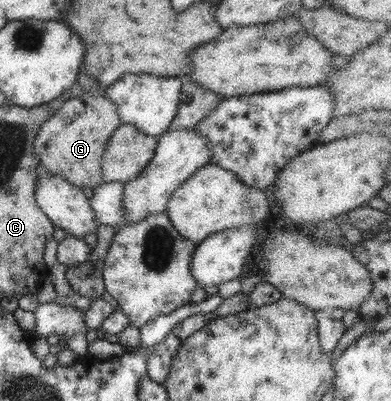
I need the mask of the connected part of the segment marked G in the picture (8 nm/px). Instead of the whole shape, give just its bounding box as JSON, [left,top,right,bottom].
[34,91,122,190]

